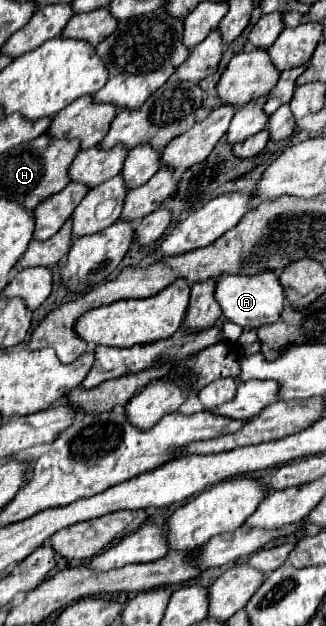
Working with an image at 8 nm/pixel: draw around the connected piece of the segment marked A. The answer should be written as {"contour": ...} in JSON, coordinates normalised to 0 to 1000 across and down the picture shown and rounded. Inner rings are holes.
{"contour":[[[810,433],[804,439],[681,439],[663,452],[663,478],[681,490],[681,503],[748,526],[840,516],[871,494],[871,465],[840,433]]]}

